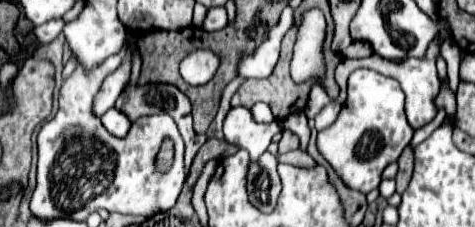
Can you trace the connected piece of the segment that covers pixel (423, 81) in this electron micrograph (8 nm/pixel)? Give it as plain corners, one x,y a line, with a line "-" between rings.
439,34
432,40
430,48
428,48
428,54
424,58
406,58
402,62
396,62
396,60
386,60
378,54
372,54
368,58
360,58
360,60
348,60
344,58
338,68
336,68
336,82
340,86
340,96
338,96
338,102
344,104
347,98
347,81
350,76
350,72
354,72
356,68
370,68
370,70
376,70
384,76
390,76
394,80
398,80
402,84
402,90
406,94
406,116
408,116
408,122
414,130
422,128
424,124
428,124
434,116
436,116
436,108
434,108
434,96
438,94
438,74
436,70
436,59
440,55
440,44
445,40
444,36

